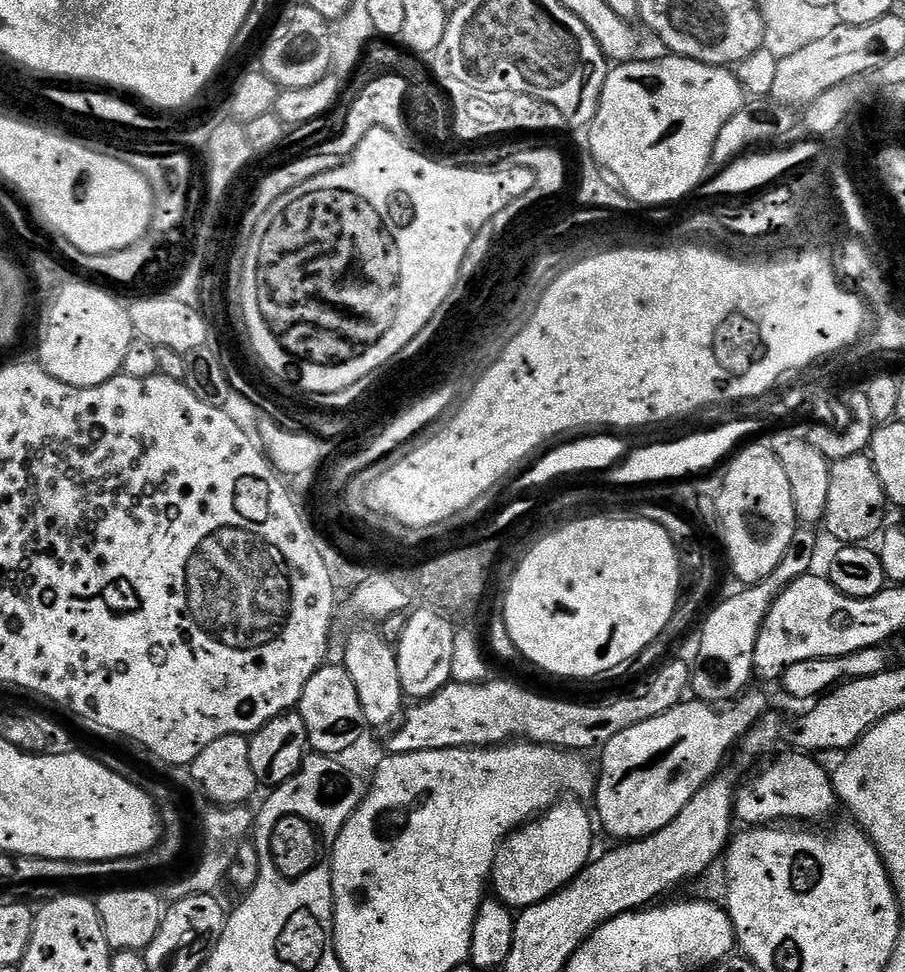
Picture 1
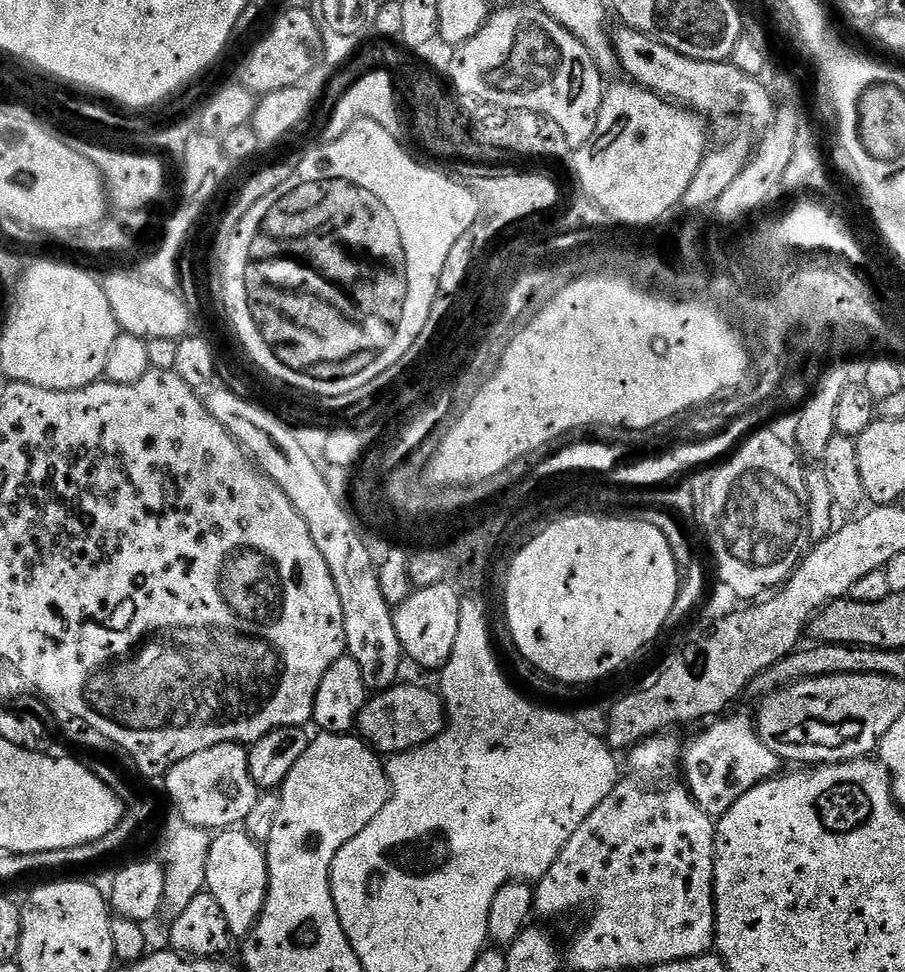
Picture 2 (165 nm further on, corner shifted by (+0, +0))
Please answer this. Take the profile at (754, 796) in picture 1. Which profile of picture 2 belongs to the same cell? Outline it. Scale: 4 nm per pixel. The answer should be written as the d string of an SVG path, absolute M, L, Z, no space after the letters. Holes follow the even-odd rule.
M728 715L713 719L704 726L709 728L702 729L682 748L683 783L698 806L702 806L705 814L713 818L724 816L726 810L730 810L730 806L734 806L734 802L738 802L738 798L742 798L742 794L749 792L755 784L771 780L782 772L780 756L762 742L756 733L753 717Z

